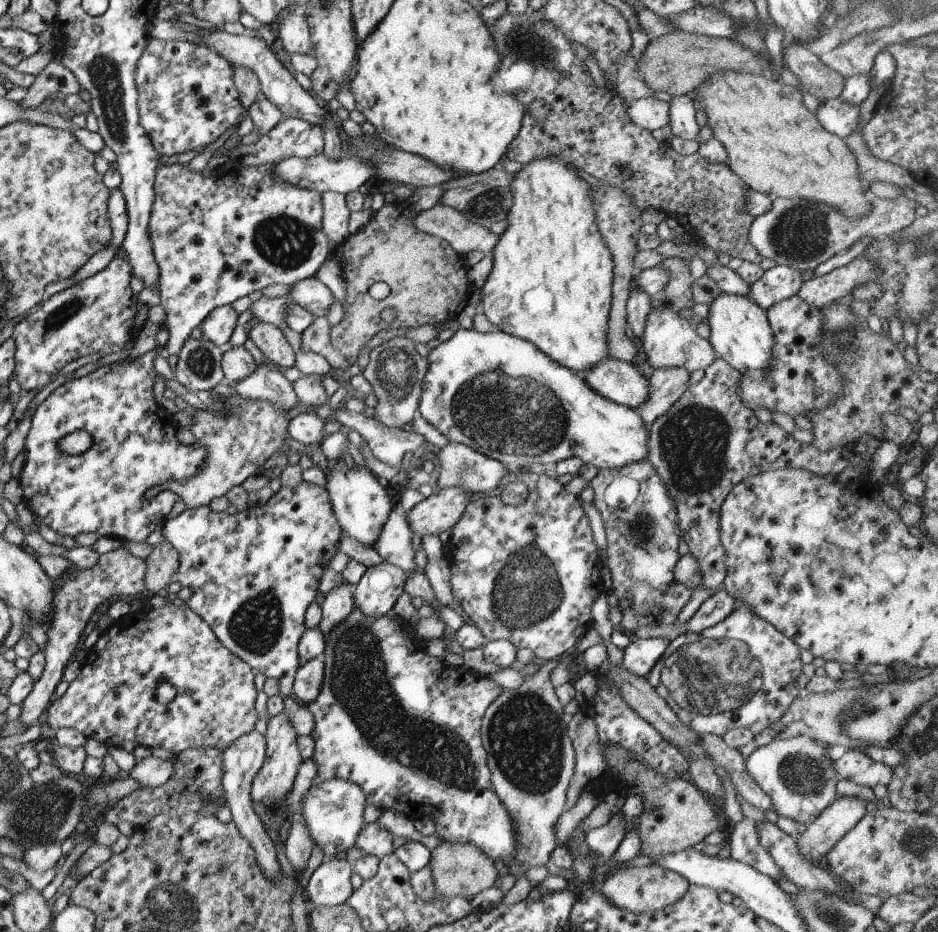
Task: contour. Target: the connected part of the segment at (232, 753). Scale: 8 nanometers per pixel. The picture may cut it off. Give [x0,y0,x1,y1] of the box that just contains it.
[221,729,282,881]

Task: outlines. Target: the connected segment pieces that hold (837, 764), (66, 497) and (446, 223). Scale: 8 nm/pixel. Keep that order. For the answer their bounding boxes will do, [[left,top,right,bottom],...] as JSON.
[[833,748,893,788],[17,350,203,543],[414,203,500,259]]

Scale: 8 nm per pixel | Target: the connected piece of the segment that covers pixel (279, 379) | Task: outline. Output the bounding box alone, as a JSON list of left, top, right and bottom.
[230,360,298,412]

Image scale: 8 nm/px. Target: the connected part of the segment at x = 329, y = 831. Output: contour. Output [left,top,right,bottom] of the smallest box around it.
[300,779,366,860]

